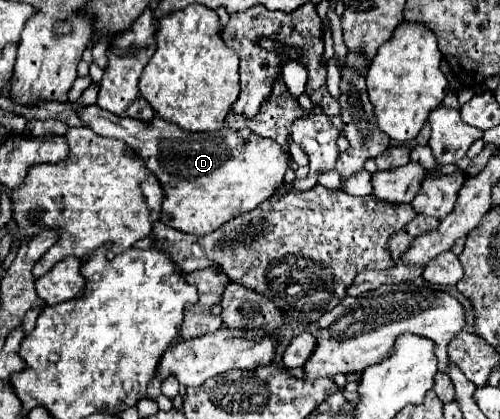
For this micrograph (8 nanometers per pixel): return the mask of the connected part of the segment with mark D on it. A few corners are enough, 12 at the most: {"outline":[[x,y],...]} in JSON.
{"outline":[[79,109],[163,185],[163,223],[207,235],[283,185],[249,129],[191,133]]}

